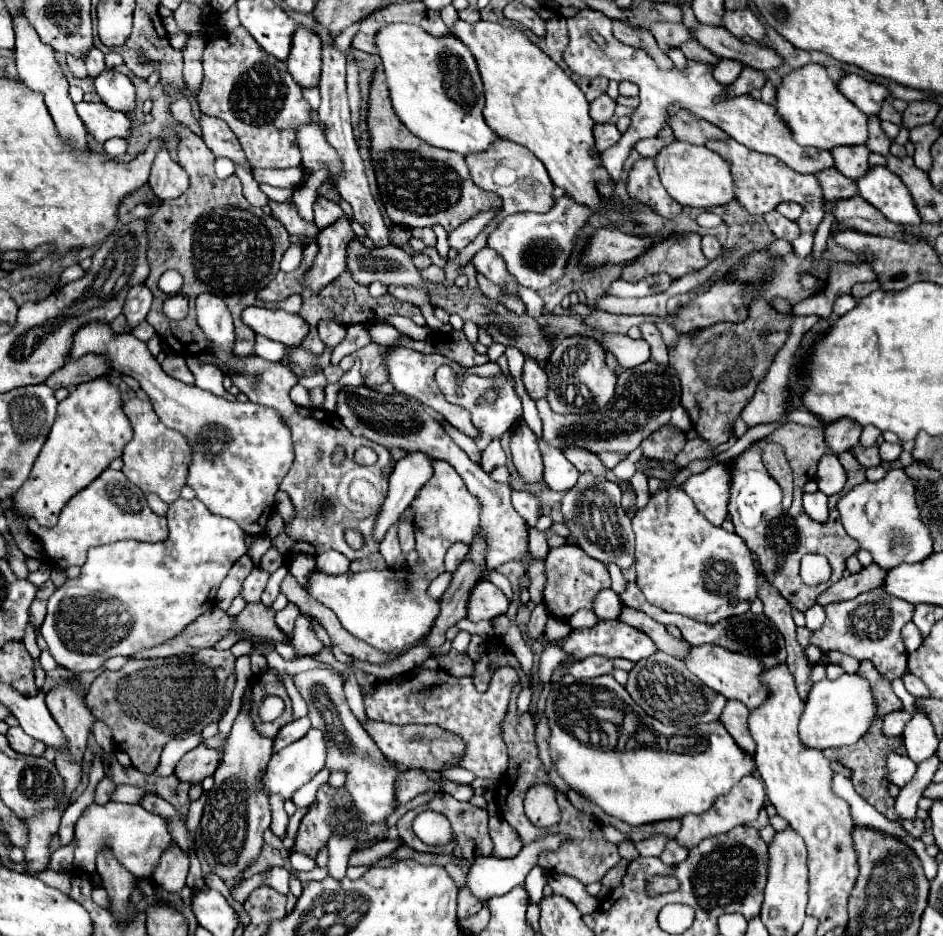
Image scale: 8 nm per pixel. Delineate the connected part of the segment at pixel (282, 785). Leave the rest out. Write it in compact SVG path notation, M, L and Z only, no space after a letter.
M310 728L304 738L300 738L298 742L282 748L280 752L272 754L272 758L268 762L268 768L266 768L266 772L260 780L262 792L266 792L268 796L278 794L284 800L290 800L298 788L302 788L306 782L310 782L324 768L324 758L326 758L326 744L324 744L322 732Z

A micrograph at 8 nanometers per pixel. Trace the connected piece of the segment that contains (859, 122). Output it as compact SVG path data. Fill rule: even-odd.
M806 64L804 68L788 72L776 90L774 106L776 114L790 128L792 138L800 146L830 150L834 146L844 146L844 144L848 146L864 144L868 138L868 128L866 128L868 116L838 92L834 80L828 78L824 66L820 64Z

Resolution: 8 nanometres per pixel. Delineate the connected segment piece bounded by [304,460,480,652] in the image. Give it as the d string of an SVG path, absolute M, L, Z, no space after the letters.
M434 460L434 476L412 500L412 508L416 510L414 530L420 564L406 568L400 574L402 578L398 578L398 570L364 570L328 576L314 568L304 586L314 600L328 606L338 616L340 624L352 636L382 652L404 652L430 632L438 616L438 602L426 594L426 588L438 574L444 572L446 546L454 542L470 545L480 528L478 500L466 490L456 470L442 460Z

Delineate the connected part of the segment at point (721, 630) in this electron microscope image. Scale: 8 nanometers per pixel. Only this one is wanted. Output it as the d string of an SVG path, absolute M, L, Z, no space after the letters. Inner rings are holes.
M628 582L626 586L626 592L620 594L620 600L622 604L626 606L632 606L632 608L638 608L638 610L644 610L648 616L652 616L654 620L662 622L662 624L674 624L682 630L682 636L686 642L690 644L718 644L730 652L740 652L740 654L748 654L748 656L756 656L764 668L772 668L780 662L786 660L786 648L784 648L784 638L780 636L778 628L764 616L764 614L752 614L752 612L744 612L740 616L732 616L728 620L720 620L718 624L704 624L704 622L696 622L692 618L686 618L686 616L680 616L680 614L668 614L652 604L648 604L648 600L644 600L644 594L640 592L638 584L636 582Z

